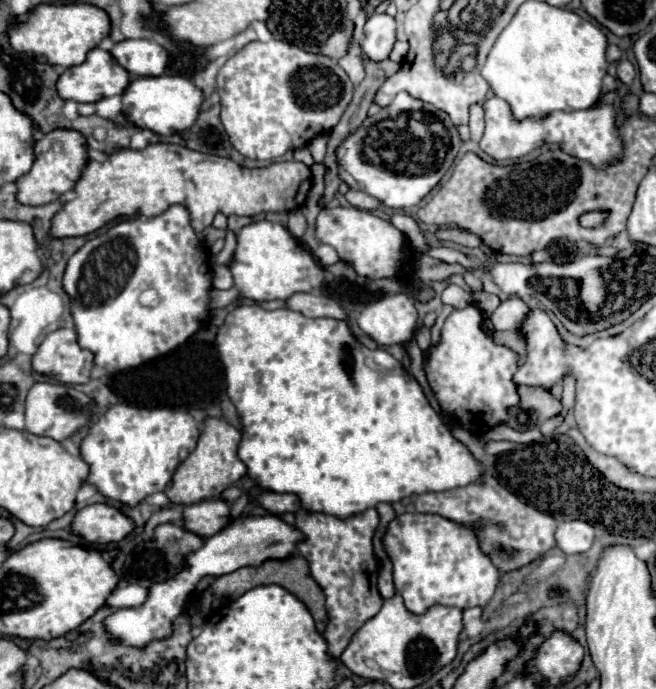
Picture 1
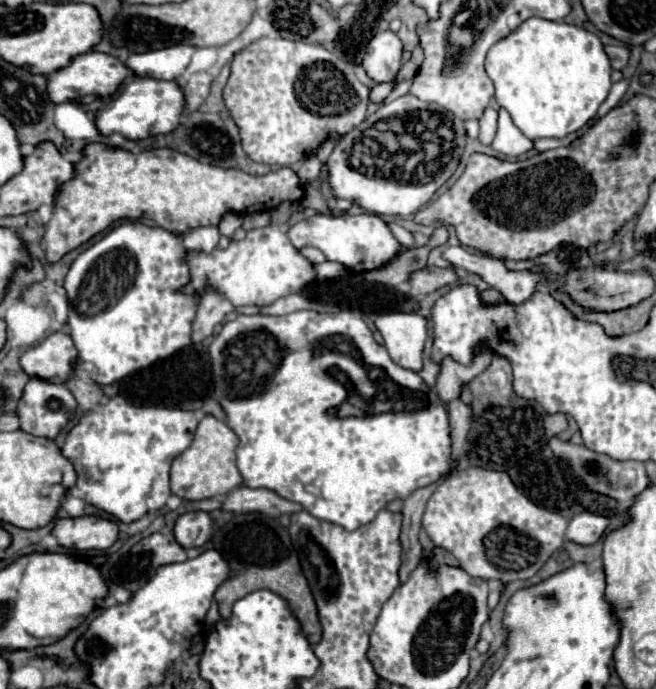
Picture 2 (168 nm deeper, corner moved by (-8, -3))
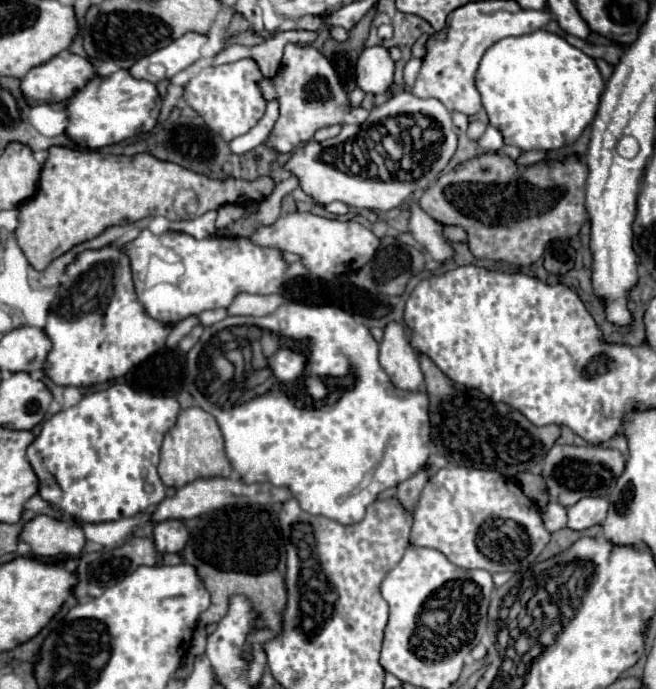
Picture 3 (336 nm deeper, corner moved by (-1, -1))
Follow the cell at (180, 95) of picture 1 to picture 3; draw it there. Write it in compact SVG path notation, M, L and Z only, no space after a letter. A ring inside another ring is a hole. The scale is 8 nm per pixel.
M119 69L109 77L93 77L81 91L73 95L71 103L67 105L67 135L79 147L85 143L85 149L101 149L137 133L151 131L157 125L159 113L161 97L157 85L135 79L125 69Z

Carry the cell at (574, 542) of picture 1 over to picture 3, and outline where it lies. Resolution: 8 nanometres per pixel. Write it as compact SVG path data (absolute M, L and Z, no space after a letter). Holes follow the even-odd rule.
M585 497L567 509L569 523L573 531L585 531L593 525L599 525L607 517L607 501L601 497Z

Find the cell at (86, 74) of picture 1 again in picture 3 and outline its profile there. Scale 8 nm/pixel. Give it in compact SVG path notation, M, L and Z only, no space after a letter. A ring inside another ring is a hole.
M61 51L57 57L53 57L49 63L33 67L21 81L21 91L25 93L25 99L29 105L39 105L39 103L61 103L73 97L77 89L85 87L85 81L89 77L95 77L95 67L87 57L75 55L71 51Z

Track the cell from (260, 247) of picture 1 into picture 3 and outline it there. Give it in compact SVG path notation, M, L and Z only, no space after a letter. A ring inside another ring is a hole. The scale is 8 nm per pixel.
M145 229L123 251L131 259L139 301L151 317L167 323L207 309L229 307L239 293L279 293L289 267L281 249L257 245L251 237L209 237L199 241L179 231L155 237Z

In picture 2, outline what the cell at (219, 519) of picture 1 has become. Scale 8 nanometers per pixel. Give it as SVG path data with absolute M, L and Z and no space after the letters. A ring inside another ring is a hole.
M188 511L176 519L174 525L174 537L180 543L180 547L202 547L210 535L212 535L212 519L204 511Z

